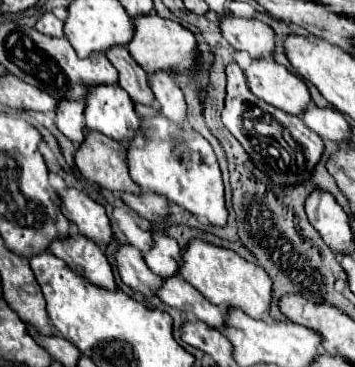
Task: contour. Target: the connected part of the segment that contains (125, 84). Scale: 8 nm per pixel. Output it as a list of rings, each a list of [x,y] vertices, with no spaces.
[[[111,48],[111,52],[105,52],[109,62],[119,72],[119,86],[137,102],[151,106],[155,102],[155,96],[147,84],[147,72],[139,68],[139,64],[131,58],[127,48]]]

